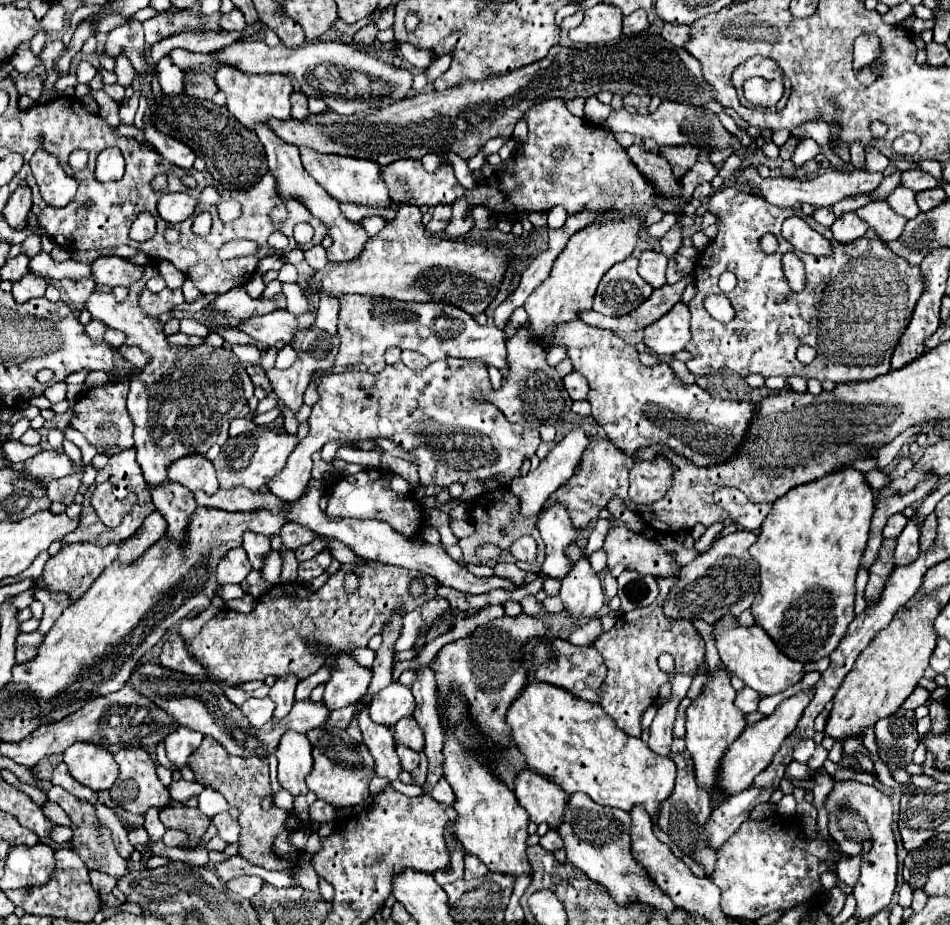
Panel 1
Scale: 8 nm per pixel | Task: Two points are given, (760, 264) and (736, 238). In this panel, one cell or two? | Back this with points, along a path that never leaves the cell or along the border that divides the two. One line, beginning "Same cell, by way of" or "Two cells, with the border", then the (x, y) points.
Same cell, by way of (748, 250)

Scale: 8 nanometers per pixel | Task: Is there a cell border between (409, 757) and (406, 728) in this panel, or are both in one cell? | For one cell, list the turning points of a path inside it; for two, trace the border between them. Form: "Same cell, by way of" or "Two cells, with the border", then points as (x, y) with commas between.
Two cells, with the border (396, 742), (401, 742), (403, 745), (405, 745), (405, 747), (409, 747), (409, 749), (414, 749), (418, 752)

